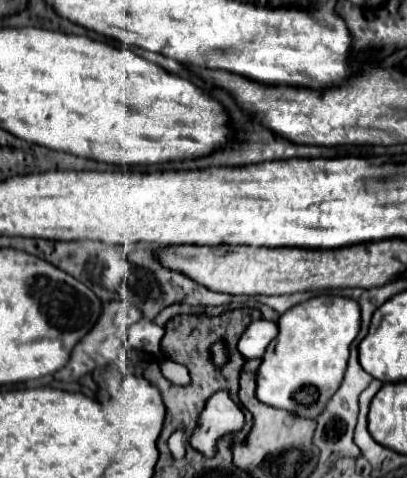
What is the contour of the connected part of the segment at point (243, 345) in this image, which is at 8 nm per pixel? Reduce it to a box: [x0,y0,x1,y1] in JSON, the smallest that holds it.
[237,320,277,358]

